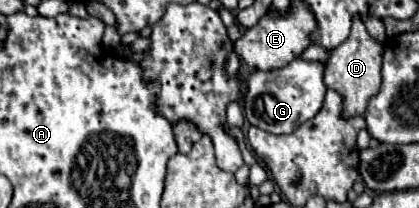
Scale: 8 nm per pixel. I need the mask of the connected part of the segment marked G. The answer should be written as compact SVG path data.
M297 59L277 71L255 71L247 81L247 95L243 101L243 113L247 121L263 131L281 135L293 133L301 123L317 115L323 105L327 87L323 83L325 63Z

